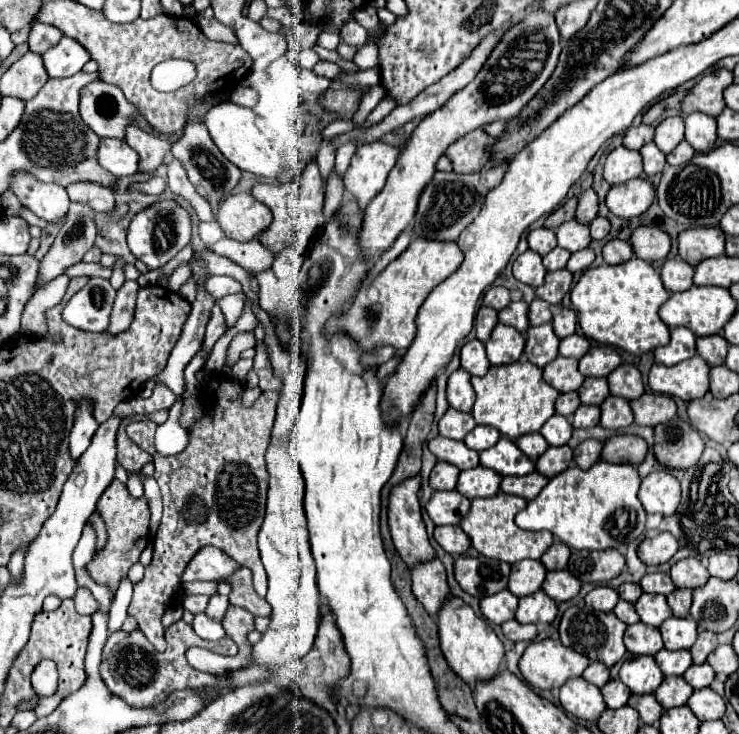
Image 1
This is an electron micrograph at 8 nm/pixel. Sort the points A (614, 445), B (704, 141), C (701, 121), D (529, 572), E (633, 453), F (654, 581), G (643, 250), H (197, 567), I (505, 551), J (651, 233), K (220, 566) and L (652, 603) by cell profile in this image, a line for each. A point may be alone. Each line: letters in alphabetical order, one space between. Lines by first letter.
A E
B C
D
F
G J
H K
I
L

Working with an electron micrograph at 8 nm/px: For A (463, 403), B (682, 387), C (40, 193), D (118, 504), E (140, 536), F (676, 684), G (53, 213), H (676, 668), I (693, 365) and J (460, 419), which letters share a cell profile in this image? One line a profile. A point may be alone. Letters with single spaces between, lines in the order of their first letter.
A
B I
C G
D E
F
H
J

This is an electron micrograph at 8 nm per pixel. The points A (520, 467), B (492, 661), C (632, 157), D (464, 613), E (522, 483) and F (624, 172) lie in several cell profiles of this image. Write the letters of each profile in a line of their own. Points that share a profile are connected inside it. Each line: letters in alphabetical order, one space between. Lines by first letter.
A
B D
C F
E

